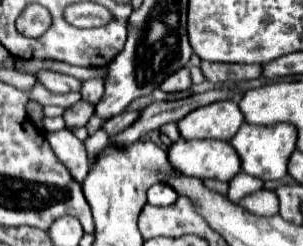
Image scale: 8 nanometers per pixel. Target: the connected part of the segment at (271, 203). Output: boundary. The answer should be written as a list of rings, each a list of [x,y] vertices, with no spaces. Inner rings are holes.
[[[257,190],[249,196],[245,196],[239,202],[247,212],[255,212],[257,216],[275,216],[279,212],[279,198],[275,196],[273,190]]]

